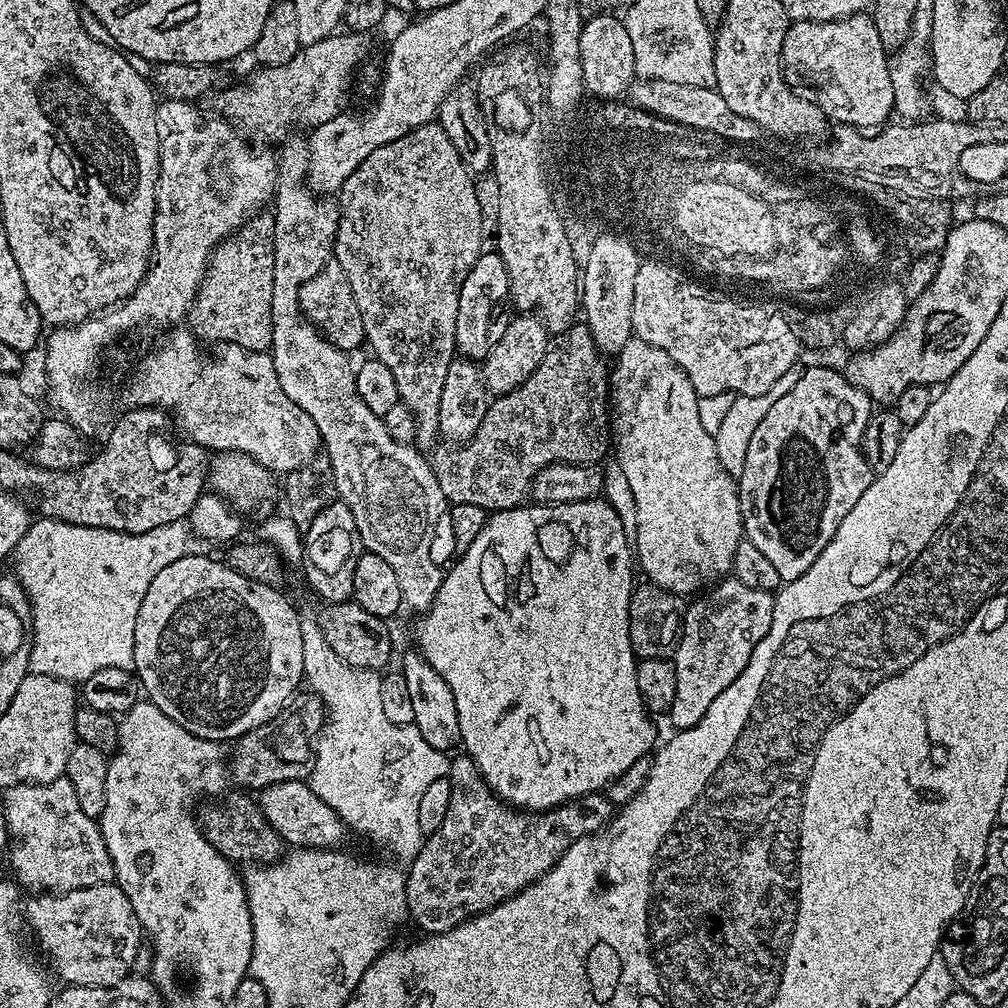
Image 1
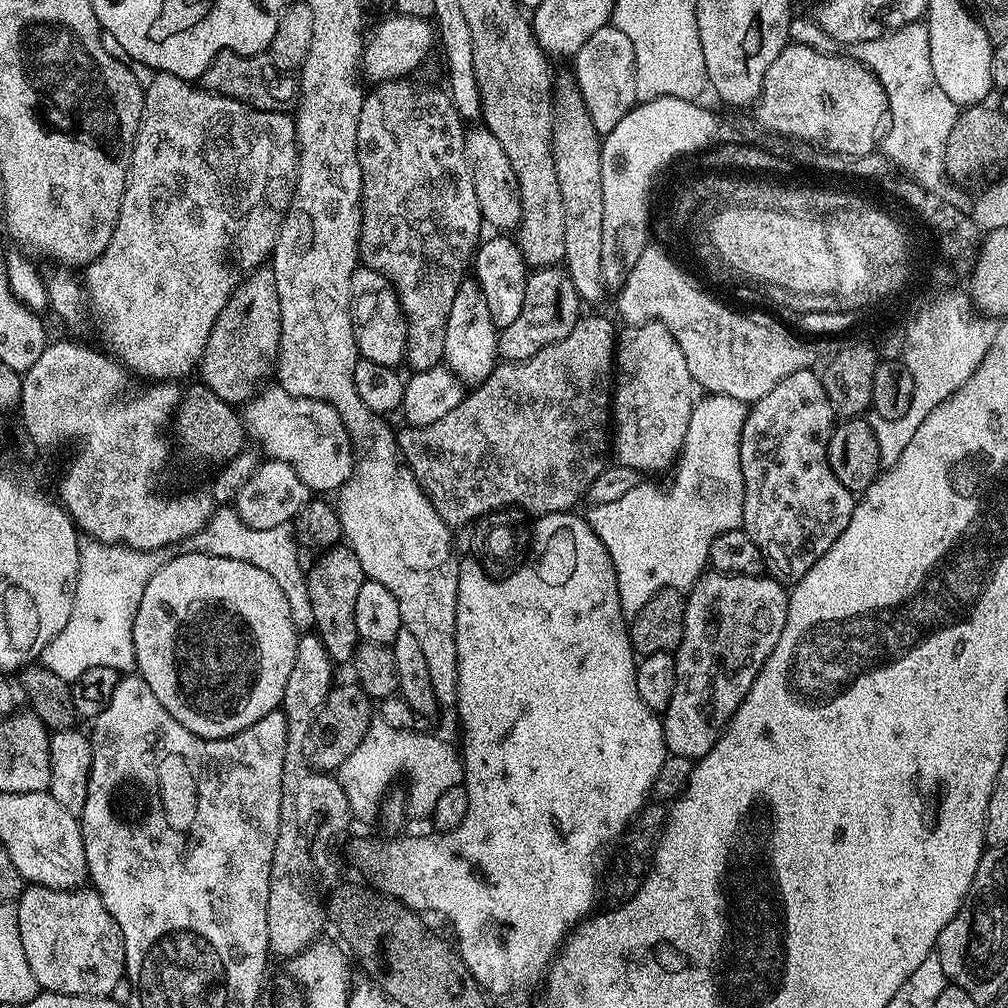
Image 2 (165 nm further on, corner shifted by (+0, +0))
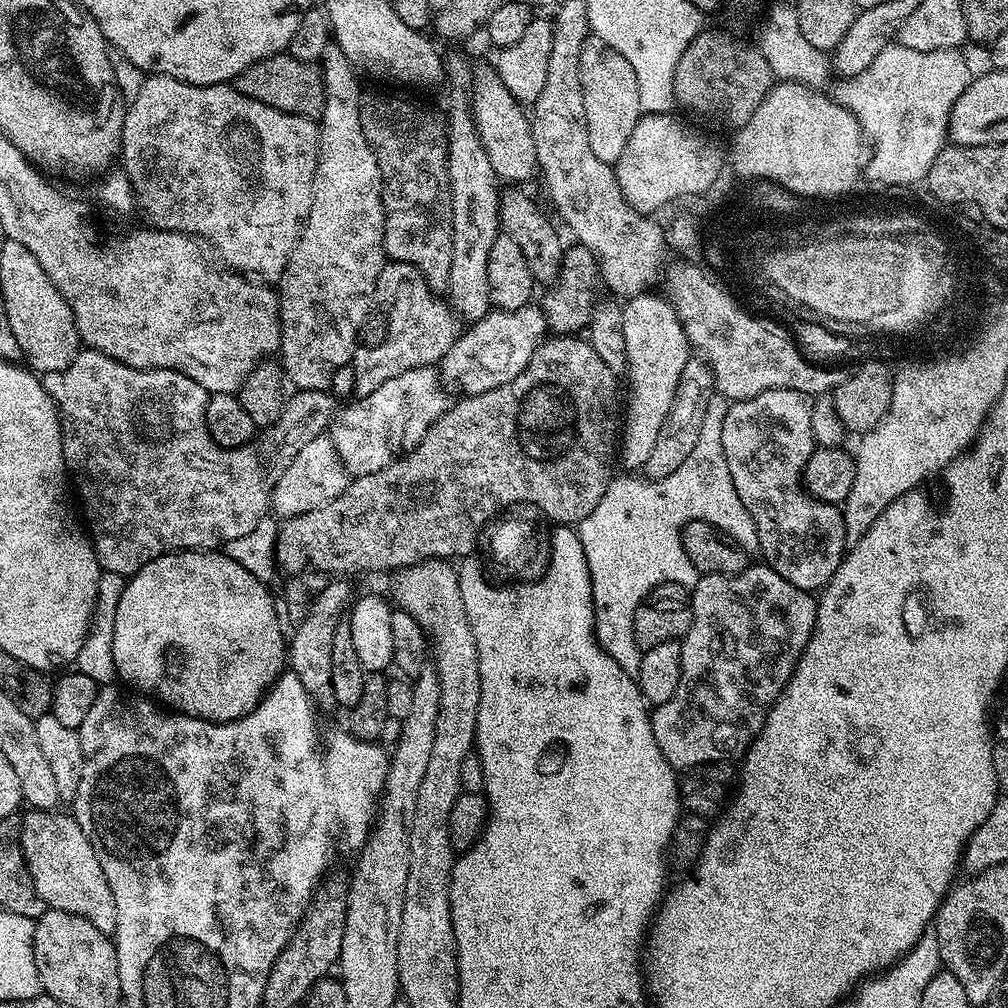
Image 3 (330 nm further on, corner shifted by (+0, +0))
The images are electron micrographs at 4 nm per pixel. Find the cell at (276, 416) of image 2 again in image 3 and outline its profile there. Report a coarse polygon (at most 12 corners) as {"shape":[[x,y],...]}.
{"shape":[[435,367],[345,403],[326,435],[349,477],[422,442],[450,404]]}

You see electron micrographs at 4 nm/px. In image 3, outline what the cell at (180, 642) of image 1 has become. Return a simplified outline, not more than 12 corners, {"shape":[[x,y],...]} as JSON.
{"shape":[[220,550],[127,577],[117,677],[186,716],[286,668],[265,581]]}

